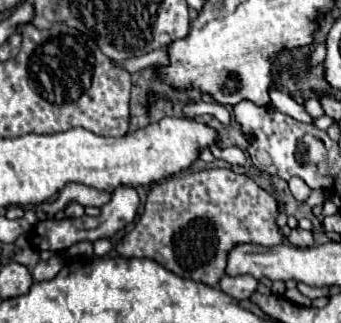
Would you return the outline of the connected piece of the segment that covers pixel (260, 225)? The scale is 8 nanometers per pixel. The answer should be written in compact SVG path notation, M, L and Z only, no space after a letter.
M208 169L198 173L178 173L162 183L158 183L146 197L146 209L134 229L126 233L120 243L116 245L116 251L122 257L146 257L168 271L176 273L182 279L192 279L198 283L206 283L210 287L218 287L218 281L224 277L226 269L226 257L228 253L244 243L250 245L262 245L262 247L274 247L282 243L280 229L276 225L276 201L272 195L268 195L264 189L260 189L252 179L238 175L230 169Z

